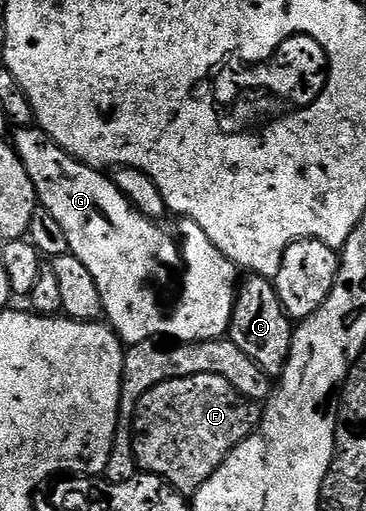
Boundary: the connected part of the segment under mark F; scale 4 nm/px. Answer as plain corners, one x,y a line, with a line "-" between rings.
215,374
176,376
174,380
164,380
162,384
148,388
135,405
137,417
131,427
138,469
151,476
160,476
182,494
196,492
226,460
231,449
253,435
259,424
259,412
252,407
256,408
231,386
231,382
227,382
227,378

